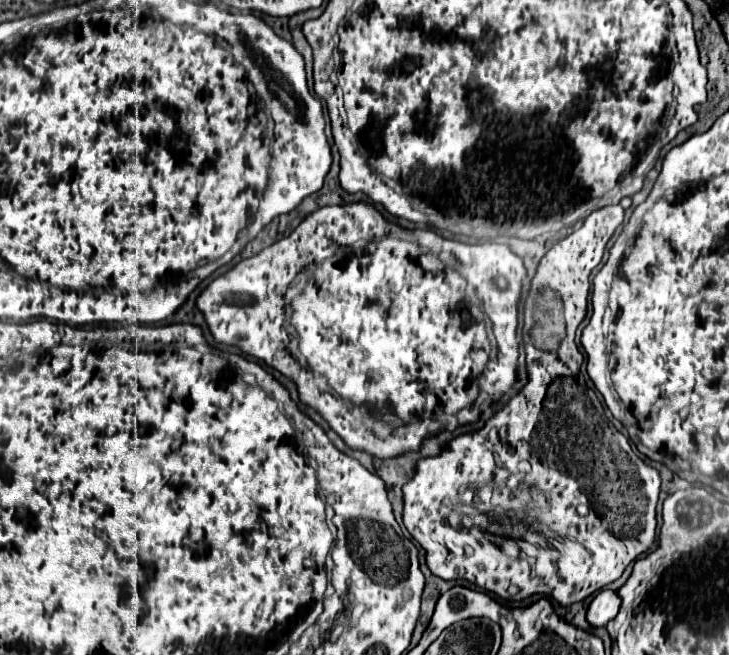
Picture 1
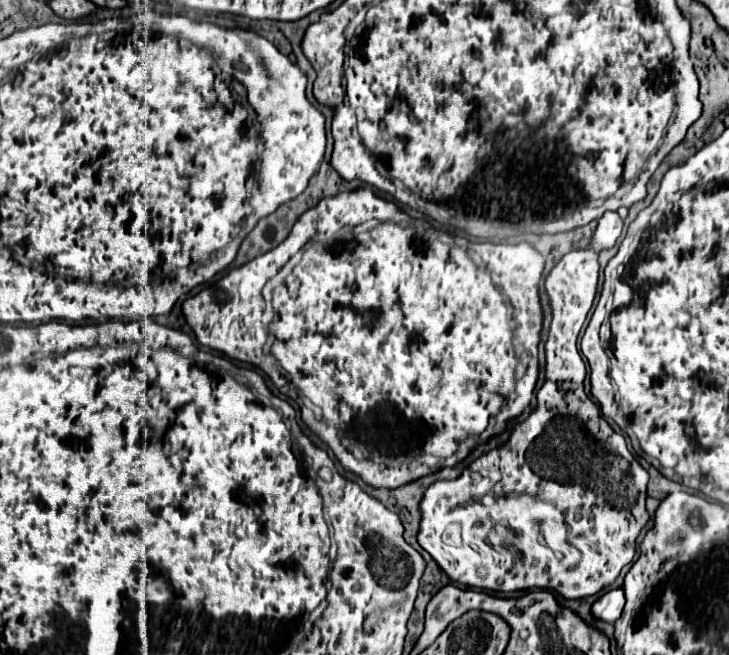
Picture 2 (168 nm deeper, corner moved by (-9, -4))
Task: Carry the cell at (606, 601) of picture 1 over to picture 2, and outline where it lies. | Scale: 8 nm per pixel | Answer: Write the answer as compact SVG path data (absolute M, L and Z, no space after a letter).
M610 590L606 594L602 594L594 604L592 604L592 614L594 618L598 620L604 620L604 622L610 622L614 624L622 610L624 610L624 604L626 604L626 596L624 596L624 590Z

